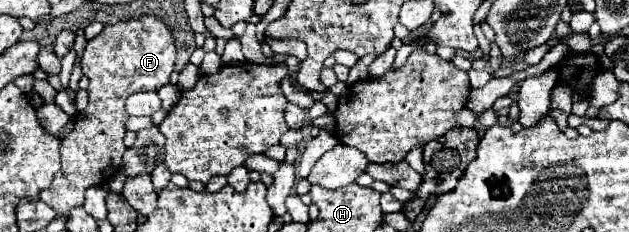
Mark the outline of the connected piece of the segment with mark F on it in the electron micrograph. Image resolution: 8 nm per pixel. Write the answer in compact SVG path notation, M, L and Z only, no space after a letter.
M141 16L133 18L127 22L117 22L111 26L105 26L105 30L87 42L87 48L83 52L83 74L89 78L87 94L89 94L89 104L83 112L75 116L75 130L61 142L61 170L53 178L51 186L41 192L41 200L49 204L55 212L67 216L71 208L83 204L83 194L91 186L99 186L107 182L113 174L119 172L121 168L121 156L127 150L123 144L125 136L125 120L127 120L127 110L125 110L125 100L127 96L135 92L145 92L145 90L159 90L169 82L169 76L175 66L175 40L169 30L169 26L157 18L157 16Z

